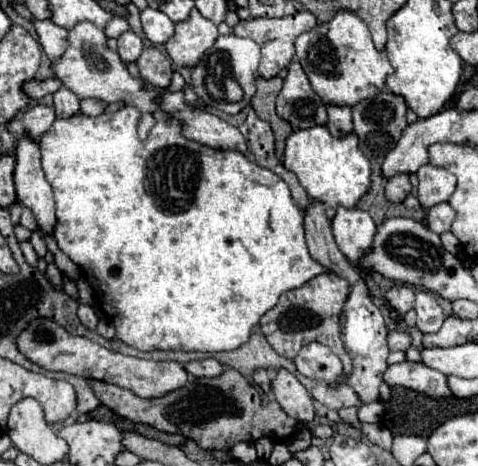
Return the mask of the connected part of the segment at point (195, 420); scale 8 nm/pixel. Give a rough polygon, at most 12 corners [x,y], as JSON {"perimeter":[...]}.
{"perimeter":[[234,368],[160,398],[90,380],[122,418],[228,450],[296,430]]}

